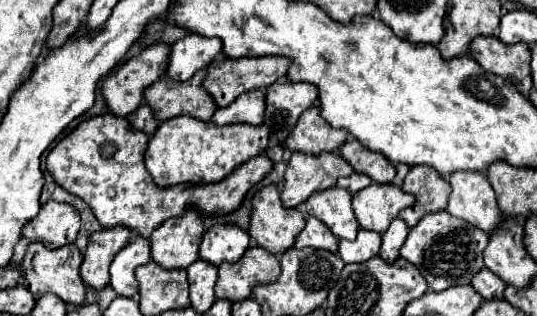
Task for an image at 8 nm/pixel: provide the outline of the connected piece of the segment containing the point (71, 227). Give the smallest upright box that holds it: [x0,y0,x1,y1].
[22,201,80,247]

